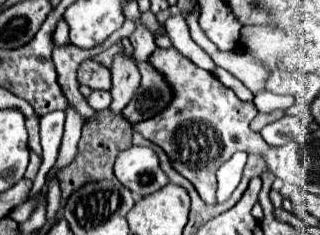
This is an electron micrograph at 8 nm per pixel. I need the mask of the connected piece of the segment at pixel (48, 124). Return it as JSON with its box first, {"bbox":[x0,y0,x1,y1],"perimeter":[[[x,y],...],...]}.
{"bbox":[27,111,66,199],"perimeter":[[[52,111],[50,115],[44,115],[40,119],[40,137],[42,137],[42,149],[44,149],[42,167],[39,168],[27,199],[31,199],[41,190],[46,182],[48,171],[52,169],[52,165],[56,161],[58,147],[60,147],[60,141],[62,141],[62,133],[64,133],[64,119],[66,119],[64,111]]]}

